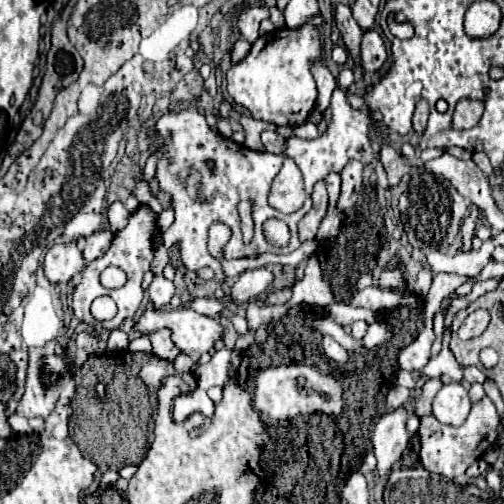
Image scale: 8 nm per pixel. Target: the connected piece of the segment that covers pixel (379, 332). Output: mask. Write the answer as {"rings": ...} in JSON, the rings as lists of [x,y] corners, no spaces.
{"rings":[[[380,321],[380,323],[374,323],[368,327],[368,333],[364,335],[362,341],[368,349],[374,349],[374,345],[381,345],[390,339],[392,339],[392,331],[386,327],[384,321]]]}

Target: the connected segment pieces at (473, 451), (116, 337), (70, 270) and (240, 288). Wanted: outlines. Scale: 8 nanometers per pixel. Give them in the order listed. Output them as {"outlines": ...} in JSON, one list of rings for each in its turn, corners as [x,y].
{"outlines":[[[[482,397],[478,403],[474,403],[468,419],[458,427],[444,425],[434,415],[422,417],[420,429],[418,429],[422,467],[428,469],[430,473],[438,473],[438,475],[444,475],[448,479],[464,475],[464,471],[496,443],[496,439],[498,439],[498,433],[496,433],[498,421],[500,419],[498,419],[496,407],[490,401],[490,397]]],[[[114,329],[108,337],[108,353],[116,353],[116,351],[126,351],[128,349],[128,335],[120,329]]],[[[76,243],[52,245],[44,257],[44,273],[52,283],[66,283],[84,269],[86,261]]],[[[252,269],[252,271],[244,271],[240,275],[240,279],[232,285],[232,295],[230,299],[234,303],[244,303],[250,299],[256,299],[258,295],[262,295],[274,281],[272,271],[268,269]]]]}

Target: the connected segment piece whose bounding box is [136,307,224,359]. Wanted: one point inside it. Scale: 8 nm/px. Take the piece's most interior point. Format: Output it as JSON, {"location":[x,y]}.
{"location":[193,333]}

